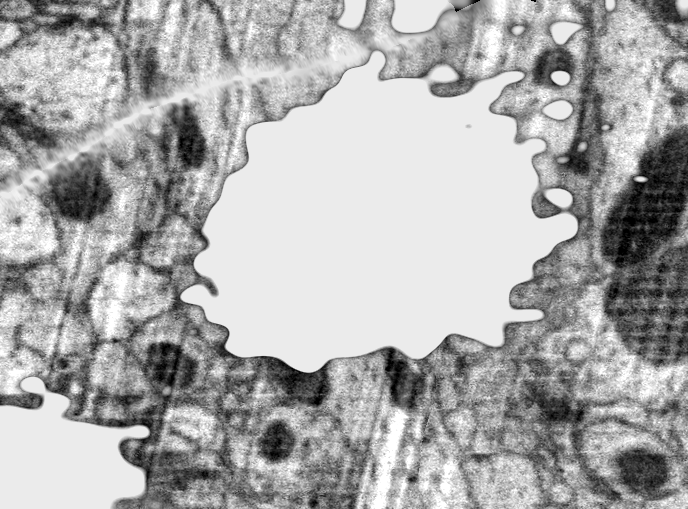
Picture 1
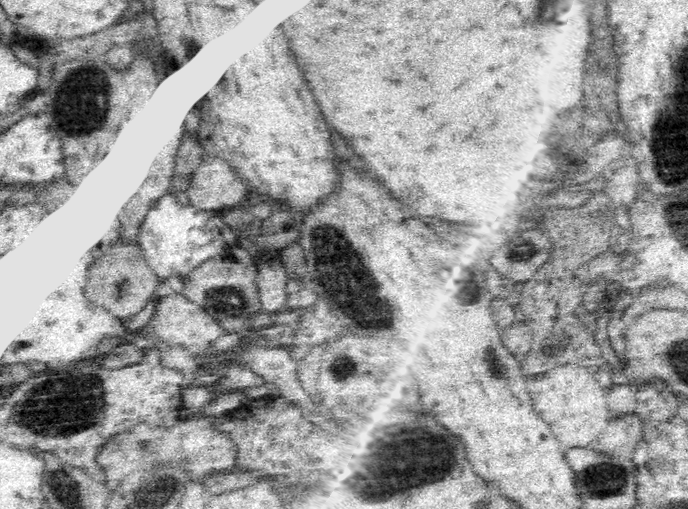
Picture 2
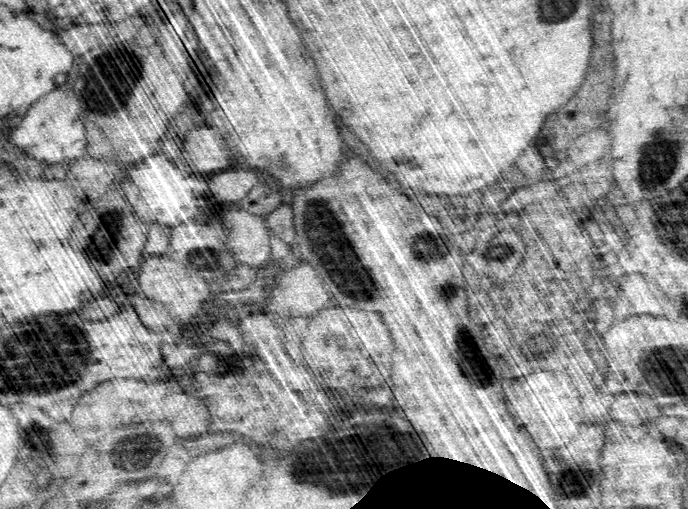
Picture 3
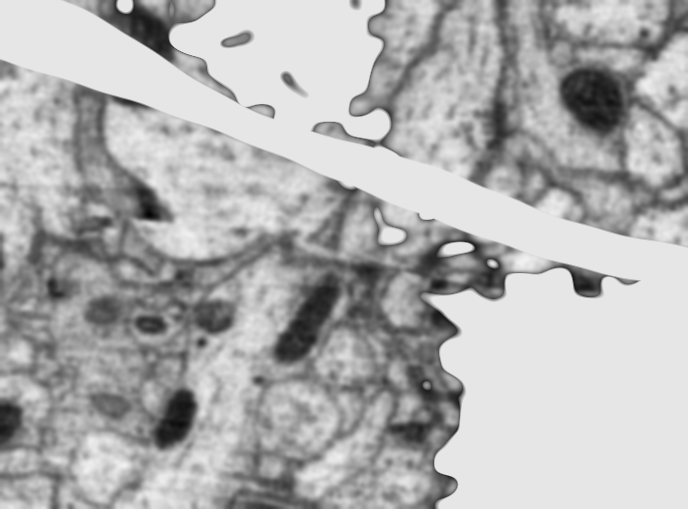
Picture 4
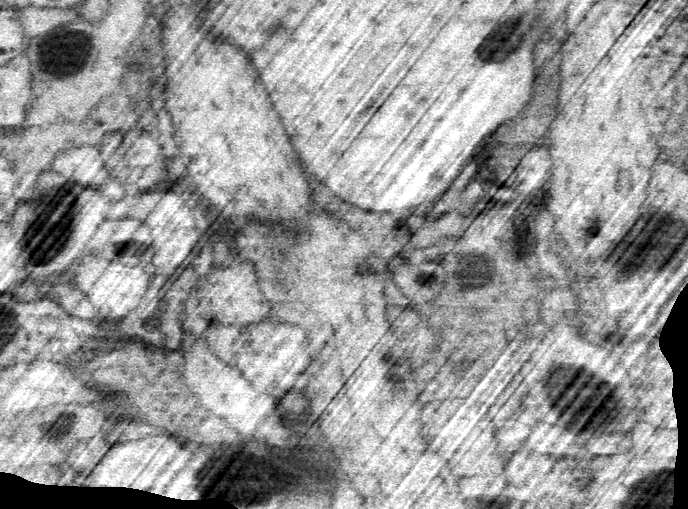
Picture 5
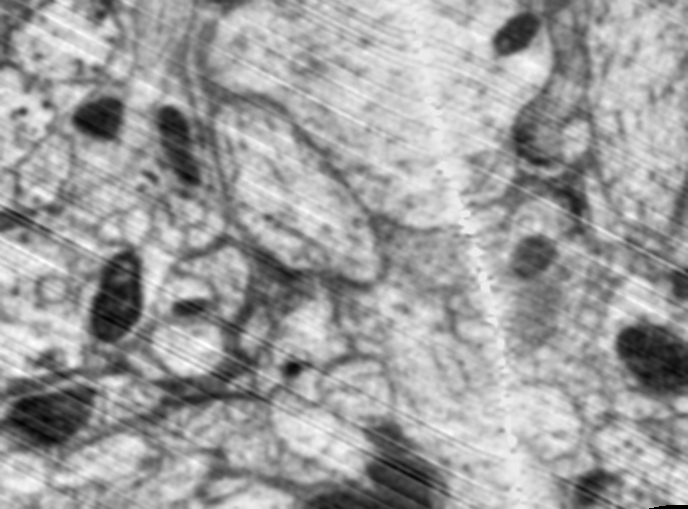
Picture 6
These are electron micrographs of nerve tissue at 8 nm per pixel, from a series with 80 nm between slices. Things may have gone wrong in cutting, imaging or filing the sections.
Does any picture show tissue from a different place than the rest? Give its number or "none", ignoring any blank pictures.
none

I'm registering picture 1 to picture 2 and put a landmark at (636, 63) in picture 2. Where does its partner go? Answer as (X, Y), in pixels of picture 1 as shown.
(616, 164)

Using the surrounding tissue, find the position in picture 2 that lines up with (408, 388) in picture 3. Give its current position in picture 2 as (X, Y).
(431, 392)

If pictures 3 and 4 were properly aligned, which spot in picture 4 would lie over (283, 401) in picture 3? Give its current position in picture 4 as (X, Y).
(359, 478)

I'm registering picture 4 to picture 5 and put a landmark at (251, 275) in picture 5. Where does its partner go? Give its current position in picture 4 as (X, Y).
(328, 335)

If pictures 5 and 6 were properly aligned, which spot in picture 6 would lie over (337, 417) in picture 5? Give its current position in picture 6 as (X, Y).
(428, 440)

